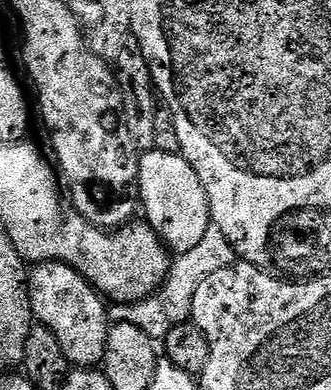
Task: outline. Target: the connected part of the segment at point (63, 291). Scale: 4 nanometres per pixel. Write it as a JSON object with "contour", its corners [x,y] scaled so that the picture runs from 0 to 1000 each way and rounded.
{"contour":[[[178,669],[115,672],[85,703],[85,751],[97,810],[160,849],[218,938],[272,944],[308,928],[335,836],[326,790],[251,708]]]}

